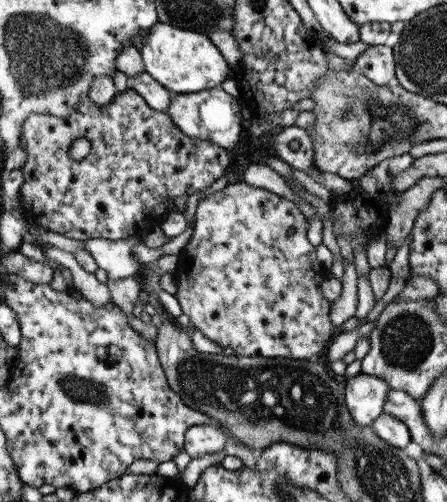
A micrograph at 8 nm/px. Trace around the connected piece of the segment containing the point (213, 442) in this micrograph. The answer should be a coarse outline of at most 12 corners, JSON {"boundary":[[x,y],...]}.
{"boundary":[[194,425],[185,432],[191,458],[225,448],[227,435],[217,425]]}

